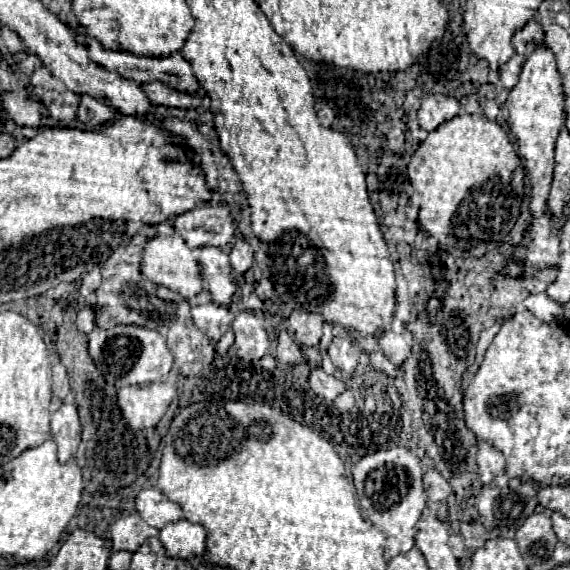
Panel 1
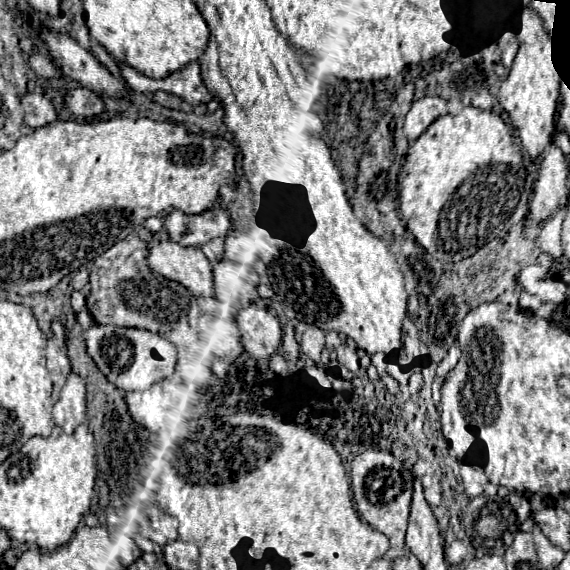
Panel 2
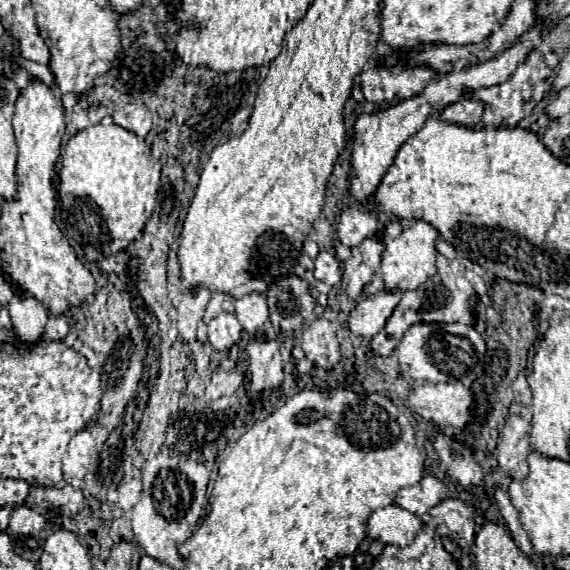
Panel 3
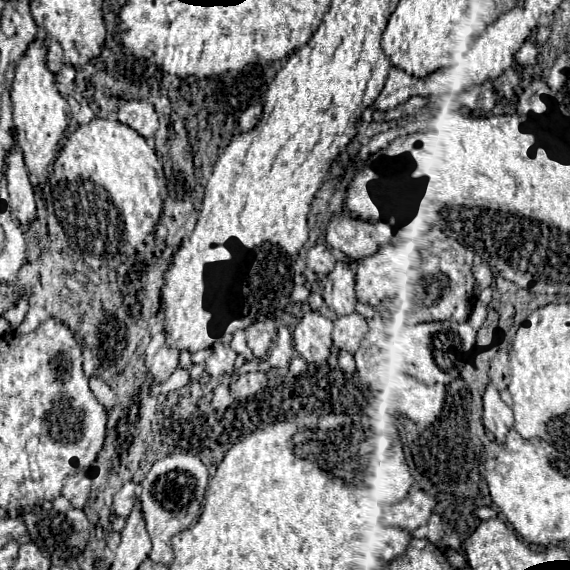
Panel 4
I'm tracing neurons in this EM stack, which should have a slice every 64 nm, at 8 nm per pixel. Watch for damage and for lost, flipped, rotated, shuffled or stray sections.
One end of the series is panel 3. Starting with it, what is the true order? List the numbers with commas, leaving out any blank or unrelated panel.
3, 1, 4, 2

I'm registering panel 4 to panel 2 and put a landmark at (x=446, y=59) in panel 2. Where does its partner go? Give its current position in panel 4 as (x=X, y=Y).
(x=121, y=68)

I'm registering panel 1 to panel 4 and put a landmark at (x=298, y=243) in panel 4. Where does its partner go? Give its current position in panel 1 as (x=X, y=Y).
(x=261, y=236)

